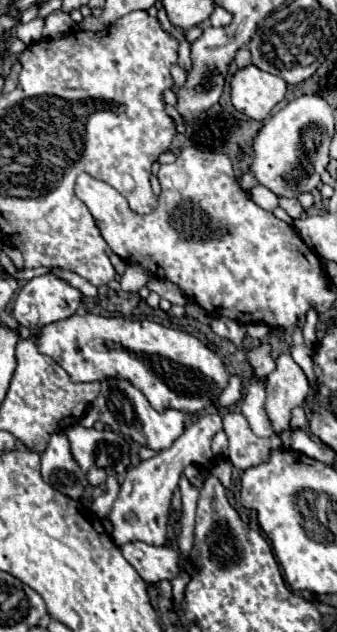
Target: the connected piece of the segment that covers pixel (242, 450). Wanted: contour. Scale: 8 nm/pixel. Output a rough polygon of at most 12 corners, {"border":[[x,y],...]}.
{"border":[[226,413],[228,459],[246,471],[284,447],[278,435],[252,433],[242,413]]}

